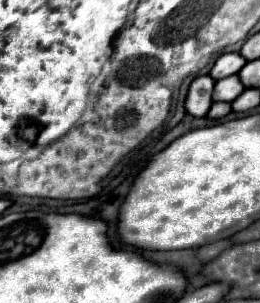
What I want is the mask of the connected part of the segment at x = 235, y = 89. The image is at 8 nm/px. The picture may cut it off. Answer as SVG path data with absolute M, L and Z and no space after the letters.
M234 74L230 78L222 78L216 82L214 86L214 102L234 102L244 90L244 84L240 82L240 78Z

